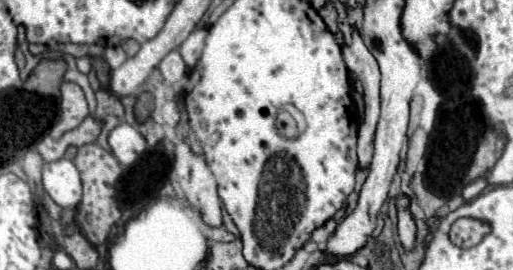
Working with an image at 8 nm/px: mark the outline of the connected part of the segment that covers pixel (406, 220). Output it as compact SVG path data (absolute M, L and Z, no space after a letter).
M401 195L397 199L397 207L399 207L399 223L397 223L397 231L399 231L399 241L405 249L411 249L415 245L415 221L413 215L409 213L409 199L405 195Z

